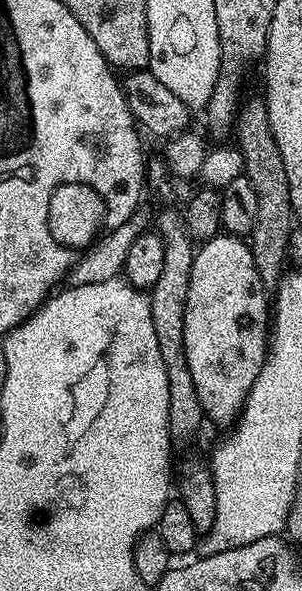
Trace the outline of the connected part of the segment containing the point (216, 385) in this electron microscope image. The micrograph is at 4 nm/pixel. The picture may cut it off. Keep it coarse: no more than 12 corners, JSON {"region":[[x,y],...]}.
{"region":[[249,244],[197,246],[184,351],[200,407],[237,421],[268,348]]}

